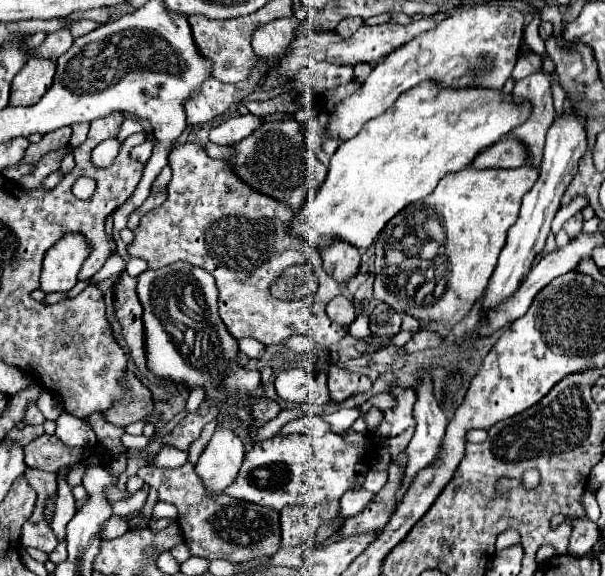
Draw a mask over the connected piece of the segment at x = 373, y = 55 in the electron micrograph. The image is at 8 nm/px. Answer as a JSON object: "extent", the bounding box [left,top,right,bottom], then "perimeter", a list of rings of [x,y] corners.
{"extent":[307,18,435,66],"perimeter":[[[421,18],[421,20],[415,20],[407,26],[401,26],[397,22],[385,22],[385,24],[379,24],[379,26],[367,26],[363,24],[351,38],[339,38],[339,36],[331,36],[331,34],[315,34],[309,38],[309,44],[307,48],[311,50],[313,56],[321,56],[323,60],[331,62],[331,64],[341,64],[341,66],[347,66],[347,64],[359,64],[359,62],[379,62],[381,58],[385,58],[387,54],[391,54],[393,50],[397,50],[399,46],[407,44],[409,40],[413,40],[415,36],[427,32],[429,28],[433,28],[435,22],[431,18]]]}

